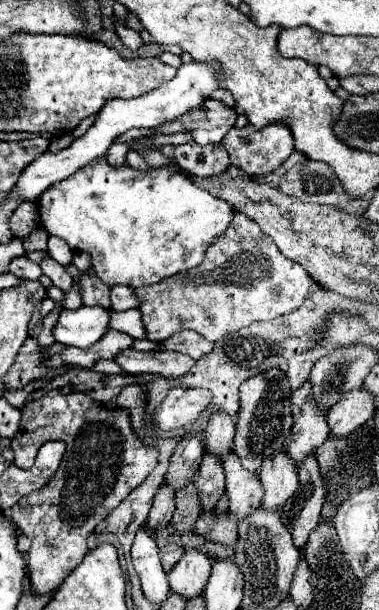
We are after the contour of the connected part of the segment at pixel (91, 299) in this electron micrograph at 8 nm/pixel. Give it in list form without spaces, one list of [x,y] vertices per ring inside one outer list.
[[[73,264],[65,266],[65,268],[74,280],[78,280],[78,282],[82,284],[82,302],[84,302],[84,306],[110,308],[108,286],[106,286],[104,282],[100,282],[100,280],[98,280],[96,276],[92,276],[92,274],[80,273]]]

